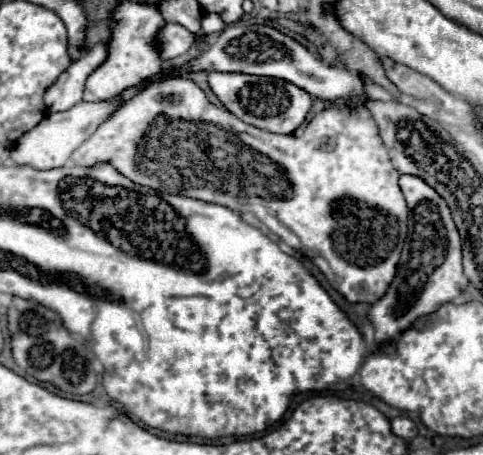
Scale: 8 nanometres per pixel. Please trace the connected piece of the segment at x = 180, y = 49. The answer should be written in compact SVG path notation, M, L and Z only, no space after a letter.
M166 23L166 27L158 35L158 45L162 51L162 59L176 59L184 55L194 43L194 33L178 23Z

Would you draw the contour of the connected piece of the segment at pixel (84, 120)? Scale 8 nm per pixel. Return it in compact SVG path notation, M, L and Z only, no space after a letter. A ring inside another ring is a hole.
M136 89L124 91L118 99L114 101L106 101L106 103L86 103L80 101L78 105L74 105L68 111L62 113L48 113L46 119L42 119L42 123L38 123L38 127L30 129L26 135L22 135L22 139L18 139L18 143L14 145L10 157L14 163L18 165L30 165L34 169L54 169L54 167L64 167L66 161L70 159L72 151L84 141L88 139L96 127L102 123L102 119L106 119L112 111L116 111L120 101L130 99L130 95L134 95Z

